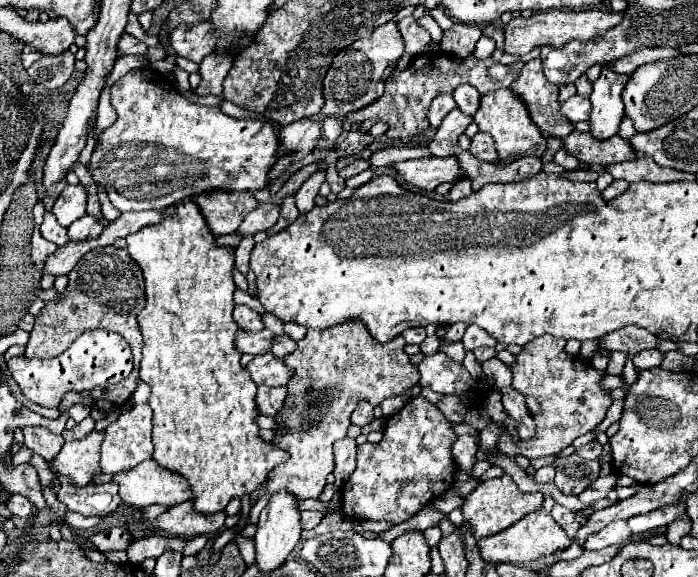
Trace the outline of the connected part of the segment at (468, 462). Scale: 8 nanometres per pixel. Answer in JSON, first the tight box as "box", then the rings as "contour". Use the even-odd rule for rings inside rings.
{"box":[451,434,477,472],"contour":[[[469,434],[459,436],[451,446],[453,460],[459,462],[459,468],[463,468],[465,472],[471,472],[471,468],[475,464],[475,452],[477,452],[477,440]]]}

